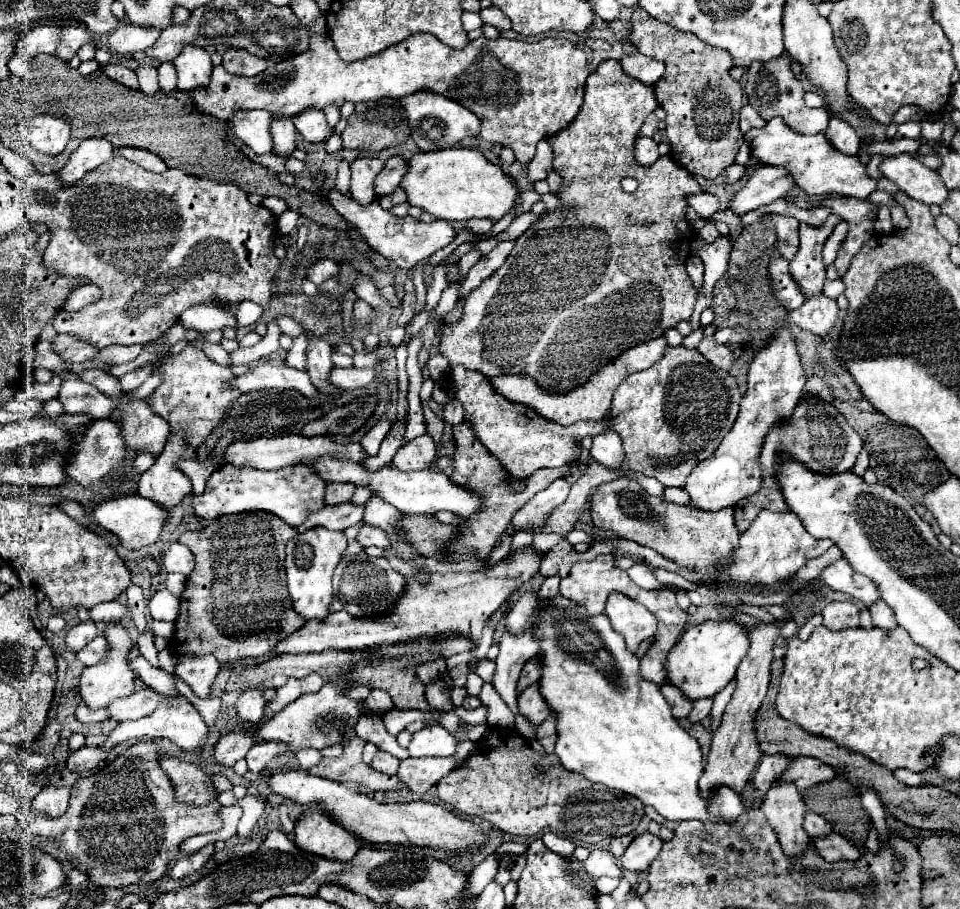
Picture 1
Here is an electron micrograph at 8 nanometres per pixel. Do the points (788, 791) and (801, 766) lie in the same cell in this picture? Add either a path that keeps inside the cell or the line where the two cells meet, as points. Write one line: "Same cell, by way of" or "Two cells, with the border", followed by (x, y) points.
Two cells, with the border (777, 780), (780, 780), (781, 782), (793, 781), (796, 784), (798, 791), (801, 794), (803, 794)

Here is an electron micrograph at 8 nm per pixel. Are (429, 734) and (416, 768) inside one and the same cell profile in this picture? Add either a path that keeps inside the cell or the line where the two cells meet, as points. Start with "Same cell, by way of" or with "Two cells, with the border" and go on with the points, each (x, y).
Two cells, with the border (409, 758), (453, 756), (453, 754), (455, 753), (455, 744), (457, 742)

